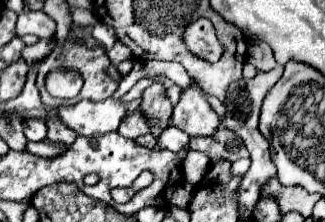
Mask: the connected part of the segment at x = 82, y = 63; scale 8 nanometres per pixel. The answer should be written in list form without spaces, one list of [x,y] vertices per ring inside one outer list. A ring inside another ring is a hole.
[[[68,37],[68,39],[64,41],[64,45],[56,45],[54,51],[52,51],[52,53],[42,61],[42,65],[40,65],[36,79],[36,87],[38,87],[40,95],[42,95],[42,103],[44,103],[46,107],[58,107],[58,105],[72,105],[72,103],[78,103],[78,101],[82,101],[82,99],[92,99],[92,101],[108,99],[108,97],[116,91],[118,83],[112,81],[112,77],[106,73],[106,67],[110,67],[110,59],[106,57],[106,51],[104,51],[100,45],[98,45],[98,47],[86,47],[86,45],[82,45],[82,43],[76,43],[72,37]],[[54,67],[76,69],[76,71],[80,71],[80,75],[84,77],[84,87],[82,87],[82,91],[80,91],[74,99],[62,101],[62,99],[50,97],[50,95],[46,93],[46,89],[44,89],[44,79],[46,79],[48,71],[54,69]]]

